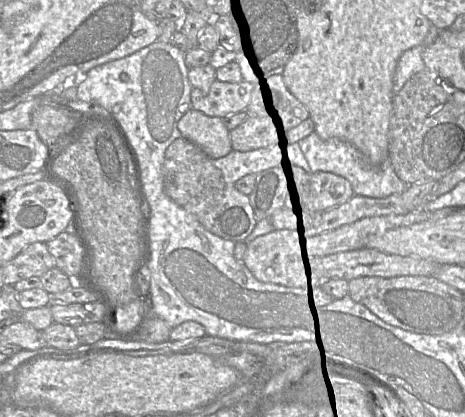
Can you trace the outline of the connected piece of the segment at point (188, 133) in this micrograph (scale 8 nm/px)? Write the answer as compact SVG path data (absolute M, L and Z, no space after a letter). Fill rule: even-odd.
M191 108L177 121L177 128L181 137L199 147L210 159L232 151L229 130L220 117L210 117Z

